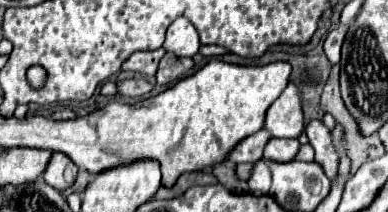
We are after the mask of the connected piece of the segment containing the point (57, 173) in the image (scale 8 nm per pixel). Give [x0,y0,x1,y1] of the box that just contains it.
[43,153,77,191]

